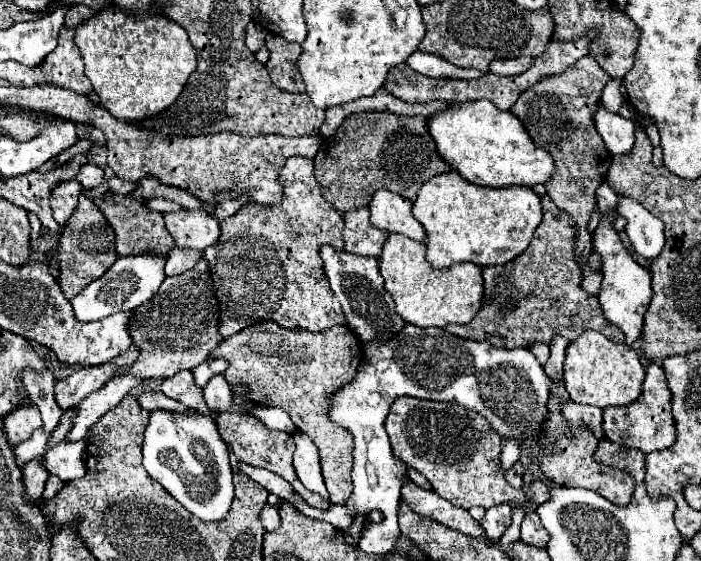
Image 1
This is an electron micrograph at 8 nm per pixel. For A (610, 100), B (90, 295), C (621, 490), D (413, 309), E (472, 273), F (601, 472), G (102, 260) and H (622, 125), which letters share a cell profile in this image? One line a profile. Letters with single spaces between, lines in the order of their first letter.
A
B
C F
D E
G
H

